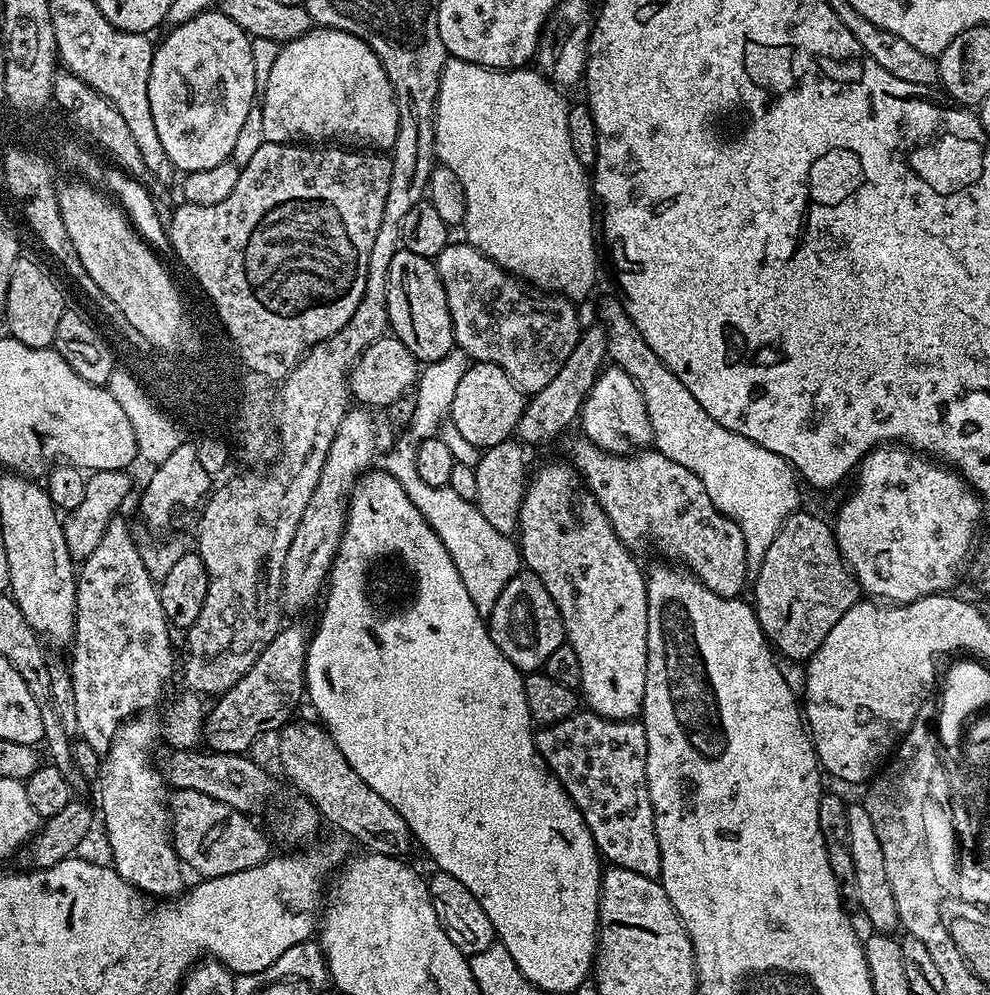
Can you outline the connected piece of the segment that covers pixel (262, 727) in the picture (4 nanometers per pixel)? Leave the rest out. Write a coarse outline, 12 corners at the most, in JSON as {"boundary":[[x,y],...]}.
{"boundary":[[283,625],[217,697],[209,751],[243,755],[293,719],[310,630]]}

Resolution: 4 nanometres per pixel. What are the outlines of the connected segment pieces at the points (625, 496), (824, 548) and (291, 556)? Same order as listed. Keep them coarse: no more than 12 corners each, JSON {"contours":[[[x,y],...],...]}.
{"contours":[[[655,450],[570,460],[625,544],[652,539],[714,594],[750,573],[742,530]],[[786,518],[754,574],[781,657],[806,662],[862,596],[833,525]],[[349,407],[282,566],[280,607],[325,591],[376,424]]]}

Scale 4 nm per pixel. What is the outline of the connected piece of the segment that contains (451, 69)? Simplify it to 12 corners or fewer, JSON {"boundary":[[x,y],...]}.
{"boundary":[[449,59],[436,160],[467,243],[596,284],[594,193],[543,72]]}

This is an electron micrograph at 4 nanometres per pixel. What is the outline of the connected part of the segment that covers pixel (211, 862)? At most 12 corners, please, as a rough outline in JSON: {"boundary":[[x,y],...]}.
{"boundary":[[198,790],[170,796],[170,839],[200,878],[250,870],[268,840]]}

